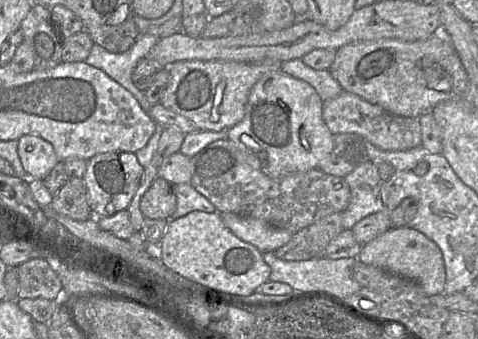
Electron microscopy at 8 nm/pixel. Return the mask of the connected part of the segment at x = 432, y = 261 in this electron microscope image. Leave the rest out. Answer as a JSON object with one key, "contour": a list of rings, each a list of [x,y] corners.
{"contour":[[[408,226],[390,228],[362,246],[358,259],[370,266],[379,267],[417,283],[429,297],[443,293],[446,272],[439,247],[421,232]]]}

